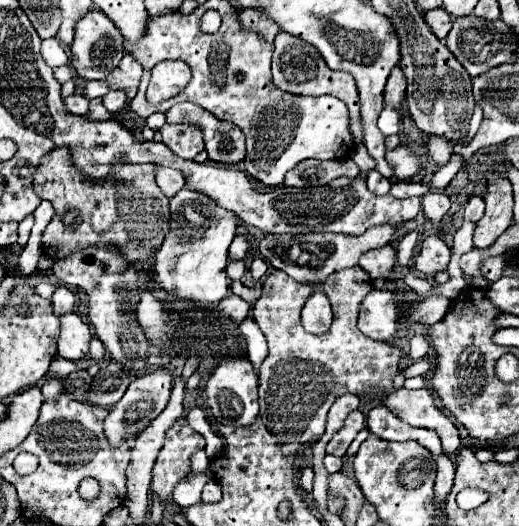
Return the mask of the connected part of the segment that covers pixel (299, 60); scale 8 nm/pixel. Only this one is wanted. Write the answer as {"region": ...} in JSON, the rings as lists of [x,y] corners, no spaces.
{"region":[[[280,32],[274,40],[274,58],[272,58],[272,76],[274,76],[274,86],[290,92],[290,94],[300,94],[300,96],[322,96],[330,94],[340,98],[352,116],[352,136],[356,146],[362,144],[362,116],[360,116],[360,100],[358,100],[358,90],[356,82],[348,72],[334,72],[326,66],[324,58],[318,54],[318,50],[300,38],[288,36],[286,32]]]}

